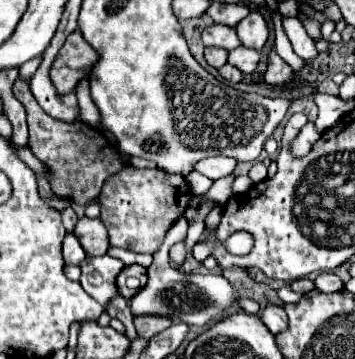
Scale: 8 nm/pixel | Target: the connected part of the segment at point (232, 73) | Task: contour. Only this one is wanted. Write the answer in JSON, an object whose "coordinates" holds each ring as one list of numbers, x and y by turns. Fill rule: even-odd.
{"coordinates":[[224,64,218,72,220,72,220,76,222,76,224,80,228,80,228,82,232,82,232,84,236,84,236,82,242,80,242,72,240,72,238,68,230,66,230,64]]}

